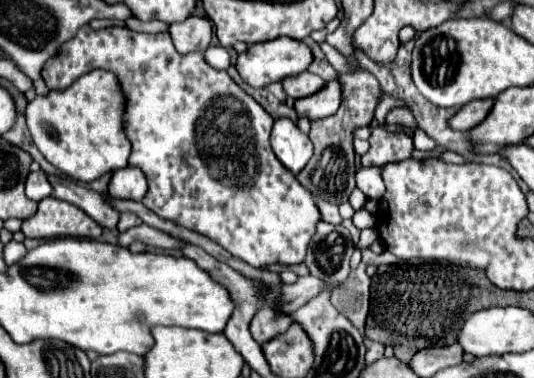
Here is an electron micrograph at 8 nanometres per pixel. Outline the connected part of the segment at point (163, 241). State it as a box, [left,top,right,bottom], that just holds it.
[120,224,182,250]

